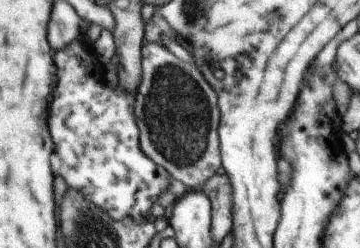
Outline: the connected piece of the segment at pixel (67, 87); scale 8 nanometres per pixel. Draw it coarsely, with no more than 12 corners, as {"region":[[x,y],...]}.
{"region":[[82,39],[57,51],[61,177],[147,223],[172,175],[141,149],[137,93]]}

